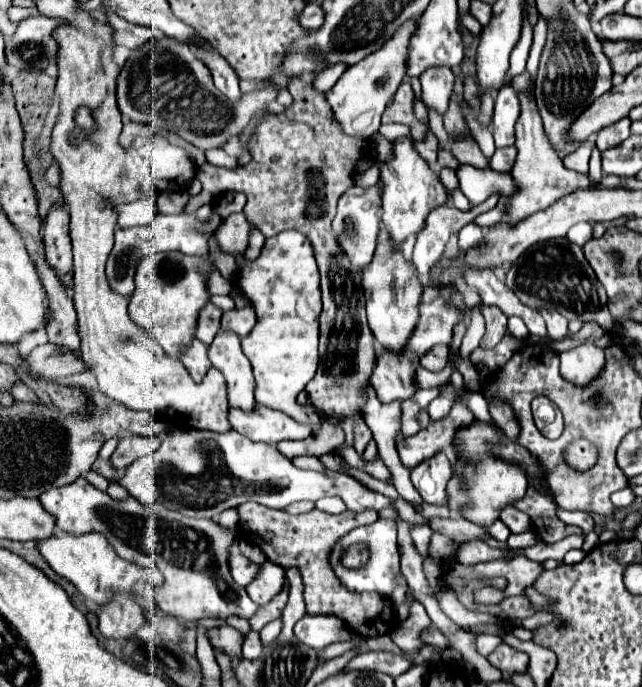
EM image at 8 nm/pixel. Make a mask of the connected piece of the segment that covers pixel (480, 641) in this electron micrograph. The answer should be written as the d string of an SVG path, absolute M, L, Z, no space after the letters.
M477 635L475 637L475 649L483 657L487 657L495 649L497 643L501 643L501 637L497 637L497 635Z

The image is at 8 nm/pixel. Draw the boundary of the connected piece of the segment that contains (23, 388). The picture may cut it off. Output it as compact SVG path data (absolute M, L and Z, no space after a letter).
M21 379L11 387L11 395L14 399L20 401L37 401L37 395Z

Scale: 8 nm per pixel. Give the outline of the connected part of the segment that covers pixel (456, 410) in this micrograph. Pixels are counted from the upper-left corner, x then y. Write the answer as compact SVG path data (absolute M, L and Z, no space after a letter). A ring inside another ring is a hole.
M455 401L451 413L443 421L431 421L417 435L405 437L397 443L401 463L407 469L417 467L419 463L433 457L435 453L445 451L447 447L451 447L455 435L459 433L459 429L465 429L471 423L473 423L473 415L467 409L467 405Z

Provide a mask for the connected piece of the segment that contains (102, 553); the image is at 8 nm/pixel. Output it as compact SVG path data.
M53 533L47 539L37 541L37 549L43 555L43 559L53 567L53 571L67 581L71 581L77 591L87 599L91 605L107 603L109 597L117 591L131 593L131 585L135 581L147 581L153 583L153 587L159 587L163 577L157 569L141 569L129 561L123 561L113 553L111 545L105 541L101 533L83 533L83 535L71 535L71 533Z

